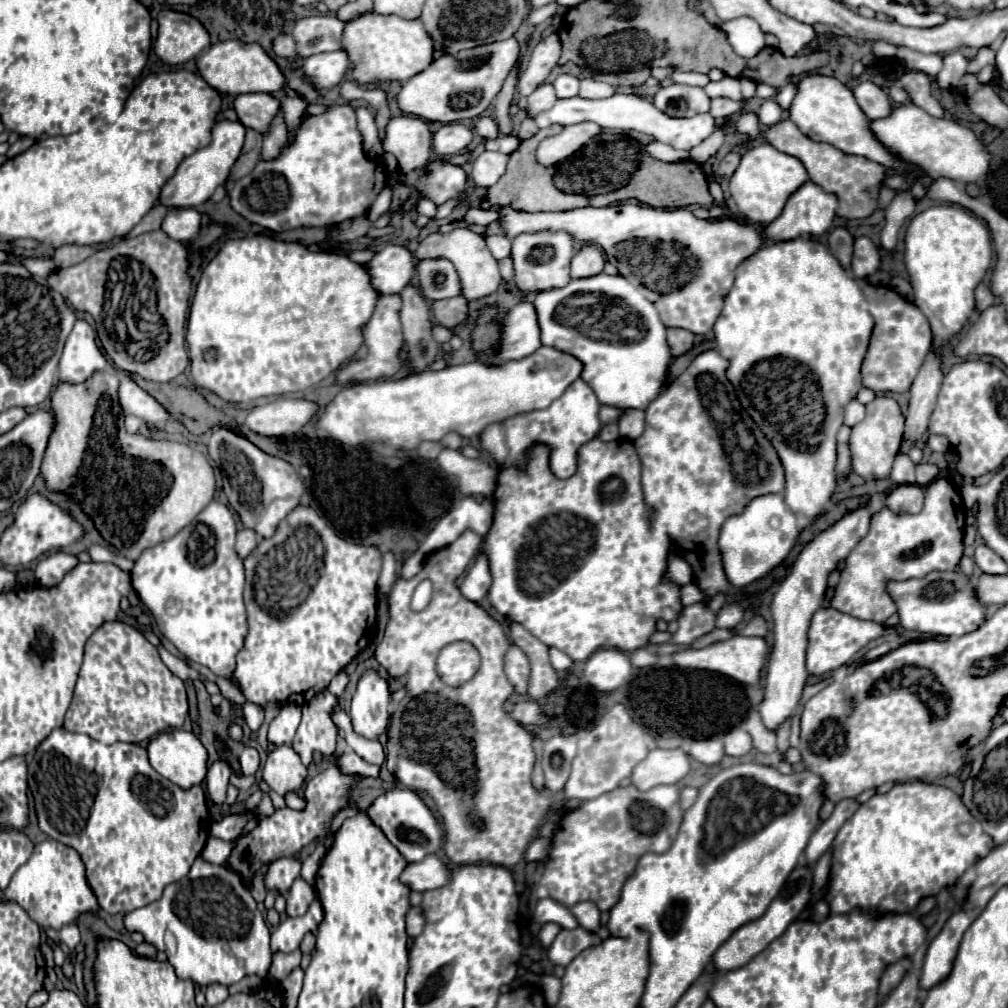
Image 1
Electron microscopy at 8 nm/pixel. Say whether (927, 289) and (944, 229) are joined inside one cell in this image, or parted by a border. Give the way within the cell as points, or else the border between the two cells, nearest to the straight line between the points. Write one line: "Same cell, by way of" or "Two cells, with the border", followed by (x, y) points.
Same cell, by way of (937, 259)

